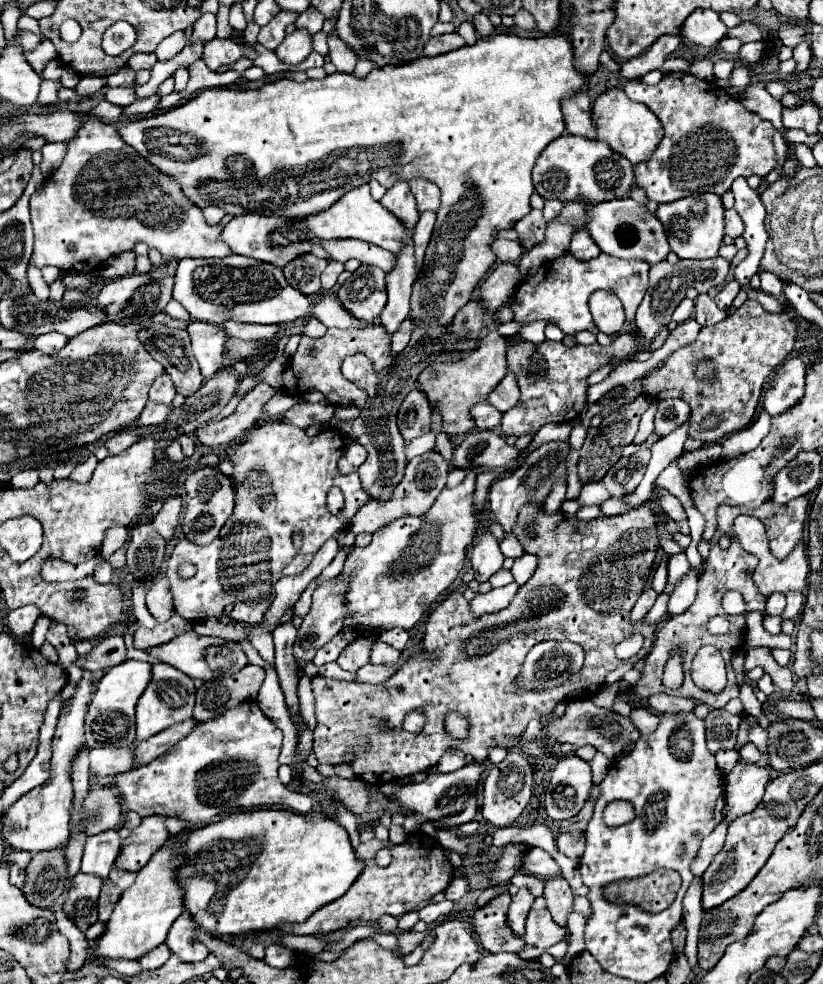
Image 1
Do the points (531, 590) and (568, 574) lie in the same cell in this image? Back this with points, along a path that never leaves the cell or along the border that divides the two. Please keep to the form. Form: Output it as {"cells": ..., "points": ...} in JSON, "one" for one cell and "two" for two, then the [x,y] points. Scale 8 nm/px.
{"cells":"one","points":[[548,570]]}

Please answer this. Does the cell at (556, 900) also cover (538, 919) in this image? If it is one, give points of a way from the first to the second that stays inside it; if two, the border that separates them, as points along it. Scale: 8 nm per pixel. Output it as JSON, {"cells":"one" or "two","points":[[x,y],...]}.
{"cells":"two","points":[[543,896],[545,897],[547,908],[549,909],[550,915],[553,917],[553,920],[557,922],[557,924],[560,924],[562,927],[566,927]]}

